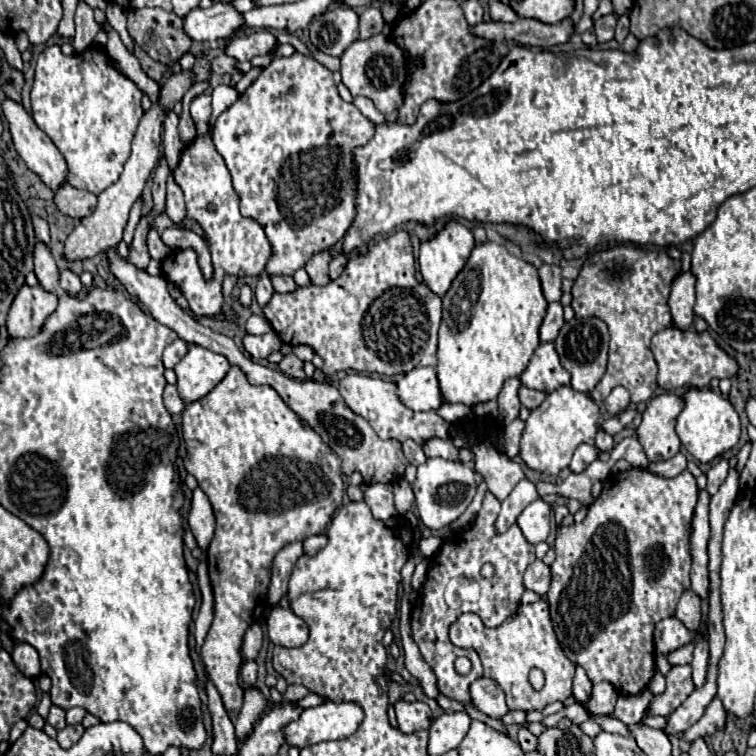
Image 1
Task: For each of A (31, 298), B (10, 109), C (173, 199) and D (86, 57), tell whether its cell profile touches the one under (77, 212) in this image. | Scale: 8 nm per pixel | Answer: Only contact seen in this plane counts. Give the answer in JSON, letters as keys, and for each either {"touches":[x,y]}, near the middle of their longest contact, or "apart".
{"A":"apart","B":{"touches":[60,185]},"C":"apart","D":{"touches":[82,188]}}

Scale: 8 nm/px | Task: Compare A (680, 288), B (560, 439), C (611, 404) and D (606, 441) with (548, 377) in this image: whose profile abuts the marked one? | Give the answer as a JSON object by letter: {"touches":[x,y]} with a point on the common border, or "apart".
{"A":"apart","B":{"touches":[558,388]},"C":"apart","D":"apart"}

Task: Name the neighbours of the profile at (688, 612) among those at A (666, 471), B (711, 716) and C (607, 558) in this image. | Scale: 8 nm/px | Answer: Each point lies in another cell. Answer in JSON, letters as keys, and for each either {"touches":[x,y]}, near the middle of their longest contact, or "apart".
{"A":"apart","B":"apart","C":{"touches":[679,599]}}

